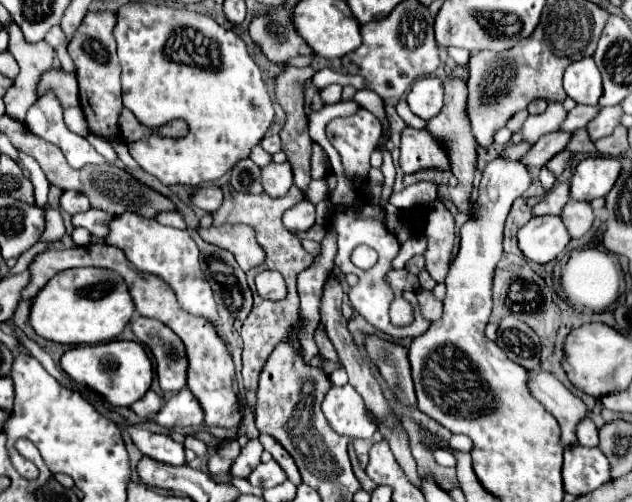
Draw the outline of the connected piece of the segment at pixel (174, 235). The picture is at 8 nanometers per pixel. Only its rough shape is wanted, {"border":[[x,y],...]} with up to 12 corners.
{"border":[[136,212],[112,218],[106,244],[162,278],[180,308],[222,336],[198,246]]}

